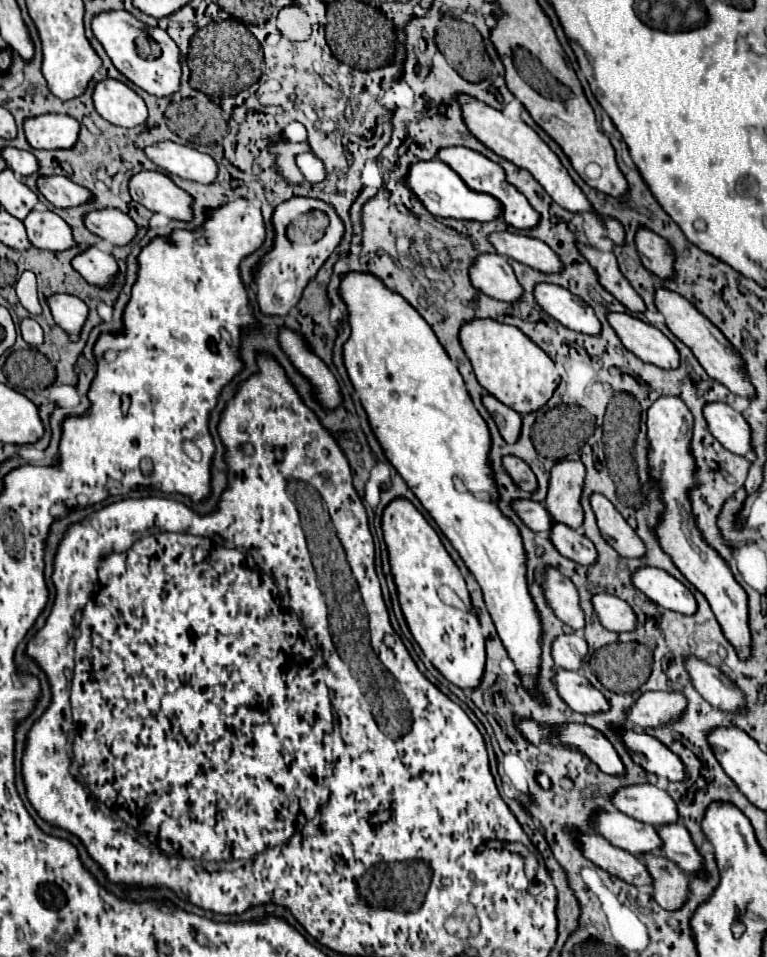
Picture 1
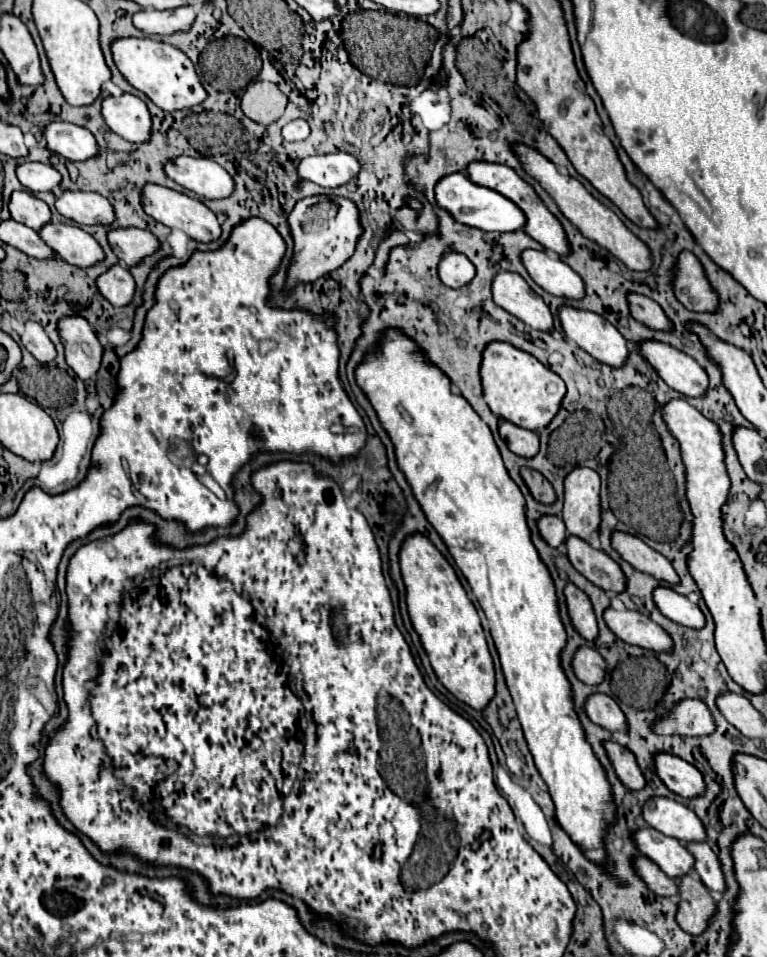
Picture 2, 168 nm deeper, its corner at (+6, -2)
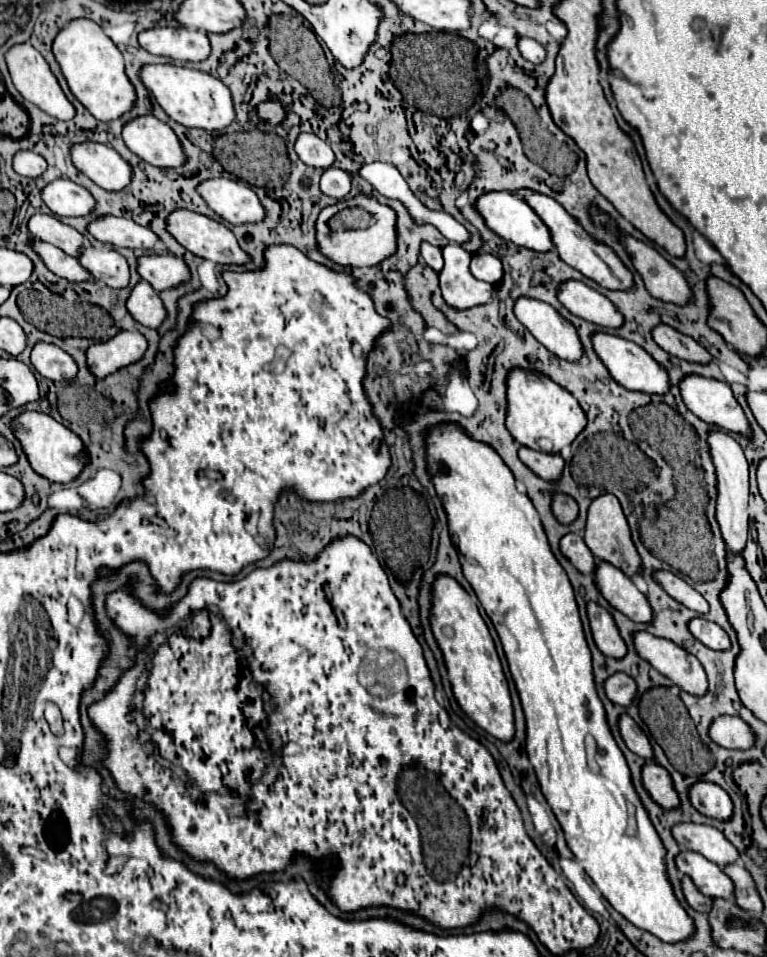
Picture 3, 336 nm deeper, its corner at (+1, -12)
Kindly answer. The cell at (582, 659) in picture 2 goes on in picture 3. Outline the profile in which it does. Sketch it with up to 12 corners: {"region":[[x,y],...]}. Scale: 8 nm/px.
{"region":[[625,673],[609,675],[603,683],[609,701],[629,705],[637,691]]}

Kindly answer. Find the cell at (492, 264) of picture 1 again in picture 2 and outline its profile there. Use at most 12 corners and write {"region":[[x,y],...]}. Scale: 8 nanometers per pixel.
{"region":[[518,273],[496,275],[496,305],[554,333],[554,315]]}

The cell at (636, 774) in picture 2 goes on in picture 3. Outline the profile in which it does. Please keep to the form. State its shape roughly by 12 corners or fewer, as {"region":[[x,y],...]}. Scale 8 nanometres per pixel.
{"region":[[647,759],[641,781],[663,809],[675,809],[679,797],[669,773]]}

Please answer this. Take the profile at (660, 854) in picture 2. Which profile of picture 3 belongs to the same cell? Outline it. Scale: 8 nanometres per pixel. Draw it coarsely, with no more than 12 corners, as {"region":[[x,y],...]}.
{"region":[[701,853],[675,865],[707,897],[733,899],[733,881]]}

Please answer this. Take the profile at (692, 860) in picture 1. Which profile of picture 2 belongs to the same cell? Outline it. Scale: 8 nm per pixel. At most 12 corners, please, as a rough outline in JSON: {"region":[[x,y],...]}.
{"region":[[688,843],[696,873],[714,893],[724,893],[722,865],[708,843]]}

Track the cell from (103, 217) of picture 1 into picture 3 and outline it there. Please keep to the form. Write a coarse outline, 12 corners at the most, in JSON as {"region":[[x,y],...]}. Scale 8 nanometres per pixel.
{"region":[[167,255],[137,257],[137,273],[155,291],[189,281],[185,261]]}

